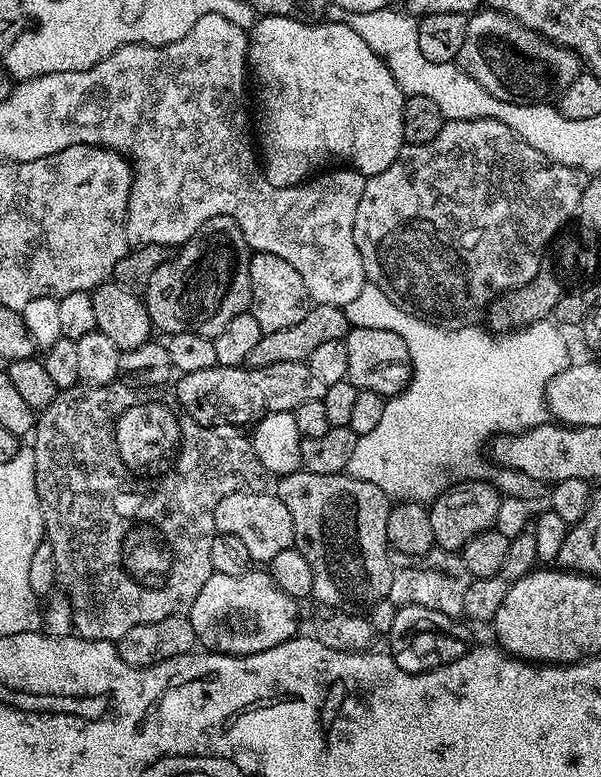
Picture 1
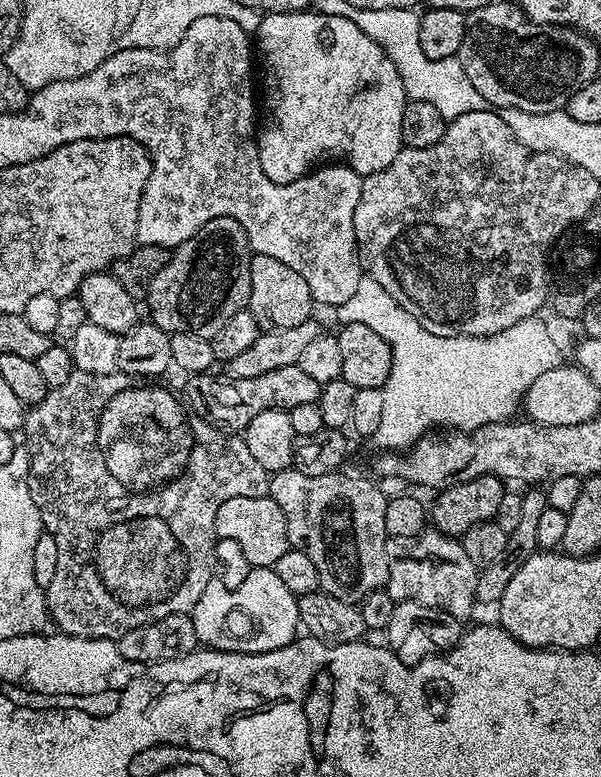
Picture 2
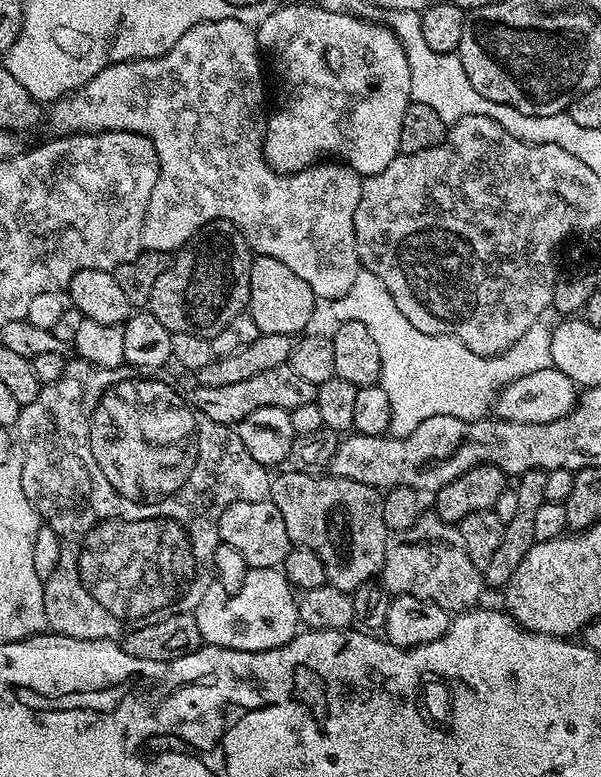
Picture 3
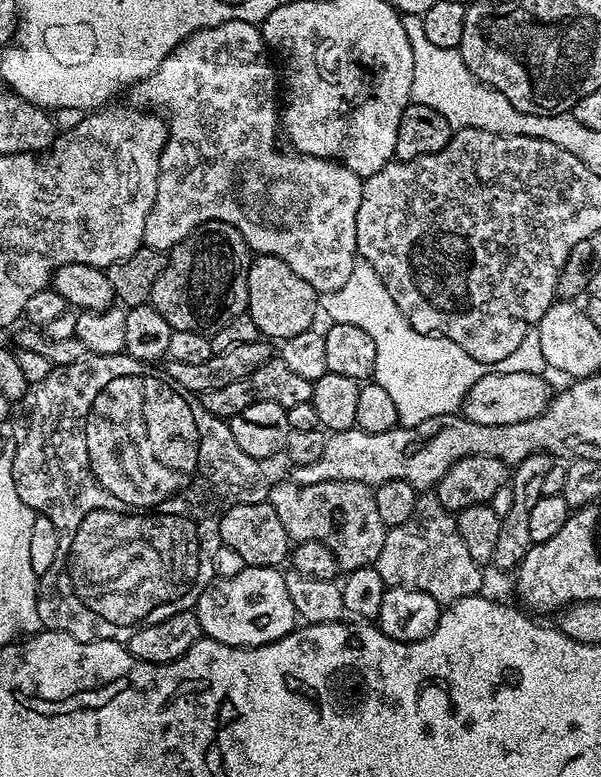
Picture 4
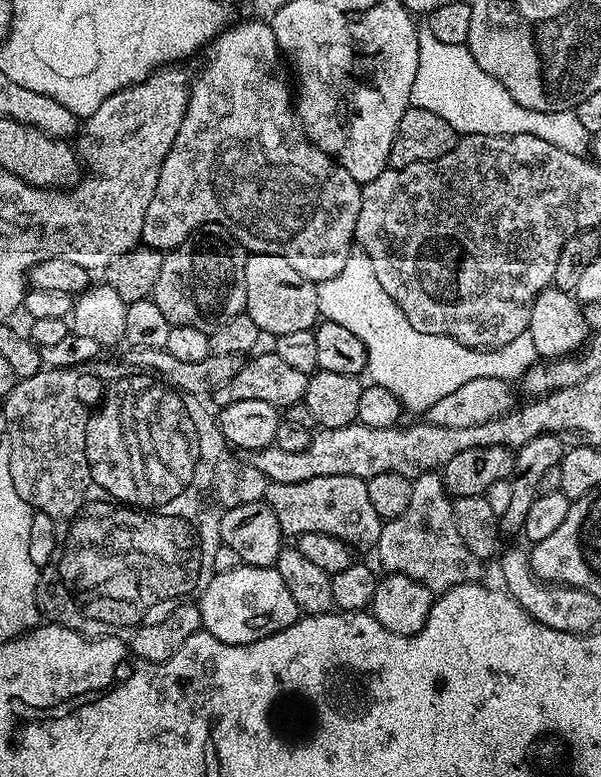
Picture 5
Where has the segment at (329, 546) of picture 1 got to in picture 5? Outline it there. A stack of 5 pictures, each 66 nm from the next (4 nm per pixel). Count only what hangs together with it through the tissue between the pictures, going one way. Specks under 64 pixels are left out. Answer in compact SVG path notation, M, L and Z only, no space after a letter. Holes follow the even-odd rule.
M334 474L322 478L310 478L306 482L282 482L281 484L269 483L264 500L278 514L278 526L282 526L285 537L295 538L302 534L330 534L342 542L352 545L353 549L371 549L380 537L381 519L370 503L370 490L368 482L360 476L347 476Z

